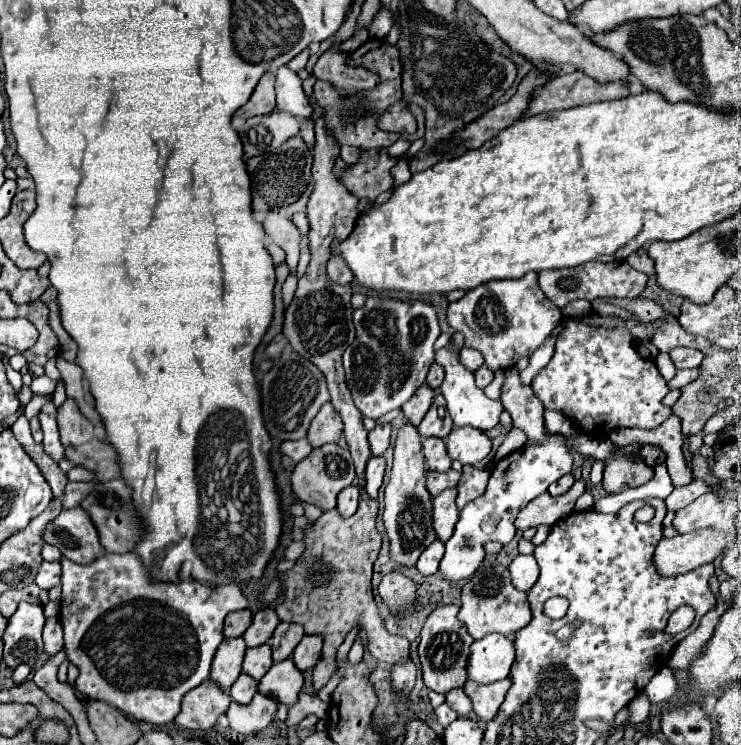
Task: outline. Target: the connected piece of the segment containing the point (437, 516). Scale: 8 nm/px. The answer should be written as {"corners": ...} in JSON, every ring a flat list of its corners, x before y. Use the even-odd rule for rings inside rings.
{"corners":[[448,488,432,500,432,528,436,532,436,540,440,542,452,536,452,528,458,520,458,508,454,500,456,500,456,488]]}

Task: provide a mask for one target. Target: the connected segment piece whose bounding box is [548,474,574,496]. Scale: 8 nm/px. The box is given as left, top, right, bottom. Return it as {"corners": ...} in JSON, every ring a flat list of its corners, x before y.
{"corners":[[568,474,568,476,562,476,556,484,552,484,552,488,548,488,548,492,550,492,550,496,560,496,560,494,566,494,572,484,574,484,574,478,572,478,572,474]]}

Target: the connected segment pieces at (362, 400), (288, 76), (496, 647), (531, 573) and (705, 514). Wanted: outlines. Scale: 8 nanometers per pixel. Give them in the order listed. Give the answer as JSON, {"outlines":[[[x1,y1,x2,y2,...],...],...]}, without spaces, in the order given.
{"outlines":[[[372,296,354,312,354,326,356,340,342,356,346,384,352,392,356,408,368,418,378,418,400,408,412,398,416,388,424,384,426,372,434,362,432,346,440,336,438,318,434,308,420,300,400,302]],[[288,66,276,70,276,108,280,112,290,112,300,120,312,116,310,100,302,90,302,82]],[[488,634,474,640,468,656,468,680,478,684,492,684,510,674,514,662,514,642,508,636]],[[518,556,514,558,514,562,510,564,510,576,512,576,512,584,518,590,528,592,534,582,538,580,538,564,534,560,534,556]],[[704,494,696,498,692,504,676,512,674,528,678,534,688,534,698,528,714,528,714,518,718,518,718,508,722,508,720,498,716,494]]]}

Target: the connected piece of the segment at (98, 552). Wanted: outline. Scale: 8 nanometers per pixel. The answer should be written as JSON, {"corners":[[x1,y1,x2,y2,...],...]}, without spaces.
{"corners":[[82,508,62,510,44,530,44,540,56,546,64,558,84,566,106,554,92,518]]}

